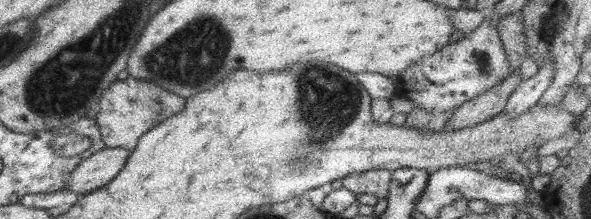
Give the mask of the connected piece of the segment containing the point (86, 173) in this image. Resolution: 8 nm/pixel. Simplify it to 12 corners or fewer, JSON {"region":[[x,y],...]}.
{"region":[[104,148],[83,159],[64,190],[87,194],[108,185],[131,150]]}

